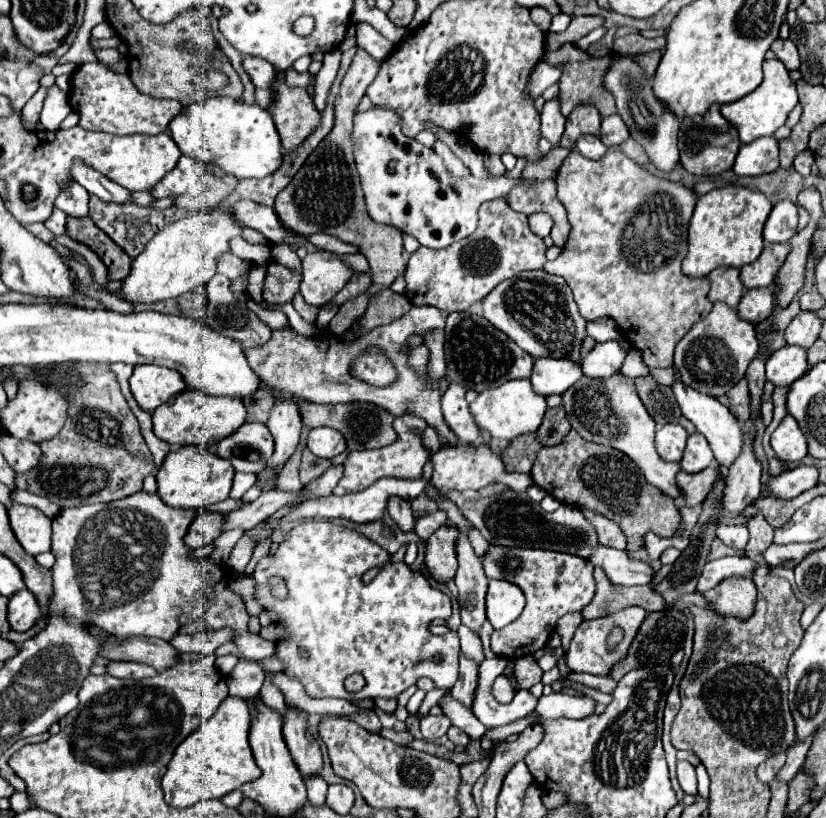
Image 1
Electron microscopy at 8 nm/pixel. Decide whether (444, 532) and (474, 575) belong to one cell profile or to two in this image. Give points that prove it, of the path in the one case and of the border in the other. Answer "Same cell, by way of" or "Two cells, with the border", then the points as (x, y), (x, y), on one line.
Two cells, with the border (454, 581), (457, 572), (457, 558), (455, 553), (455, 547), (458, 531)

